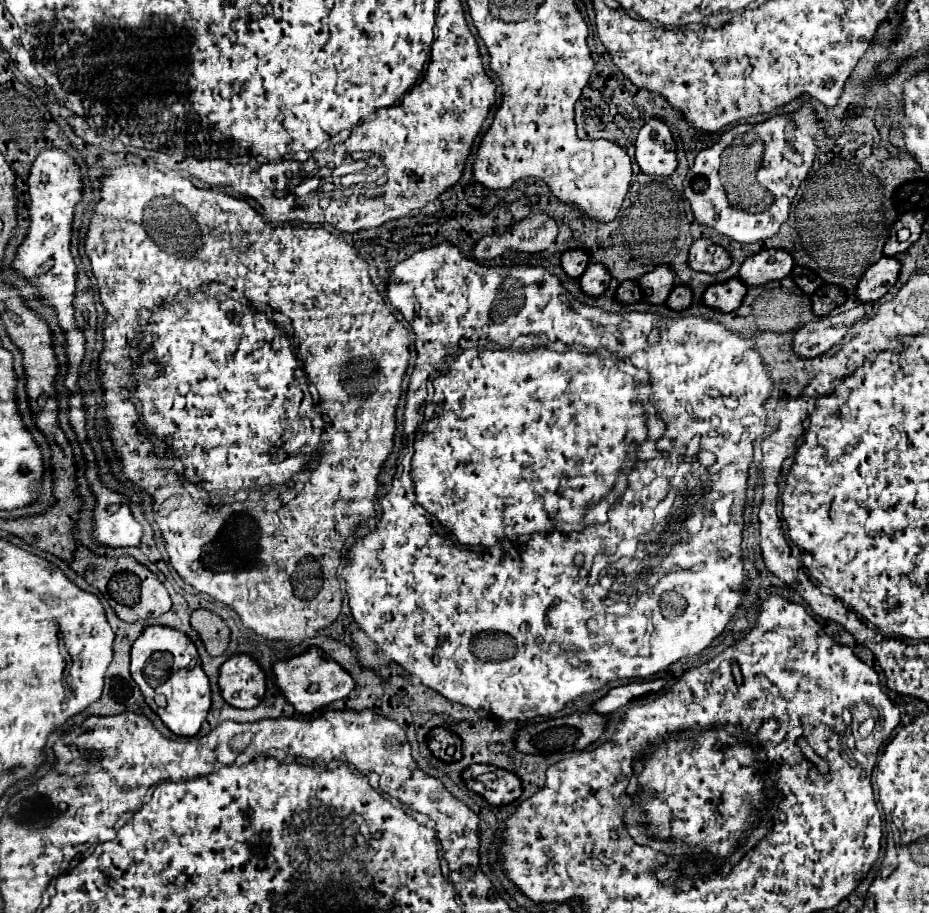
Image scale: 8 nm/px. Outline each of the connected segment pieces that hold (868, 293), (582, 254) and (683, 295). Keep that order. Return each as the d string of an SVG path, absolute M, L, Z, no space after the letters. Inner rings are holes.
M884 256L878 264L868 268L868 272L864 274L864 278L856 288L856 296L862 302L874 302L882 298L898 282L900 270L902 270L902 262L898 258Z
M572 248L572 250L566 250L560 260L562 260L562 268L564 268L564 272L568 276L580 278L584 274L590 258L592 256L590 256L588 250L584 250L584 248Z
M686 284L674 286L674 290L670 292L670 296L668 296L668 300L666 300L666 304L668 304L670 308L674 308L674 310L684 310L684 308L690 306L690 302L692 302L692 290L690 290L690 286L686 286Z

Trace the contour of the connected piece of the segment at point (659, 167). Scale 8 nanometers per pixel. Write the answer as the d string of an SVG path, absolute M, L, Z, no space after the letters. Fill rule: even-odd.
M650 118L636 138L636 162L646 174L668 176L676 170L676 142L668 124L660 118Z

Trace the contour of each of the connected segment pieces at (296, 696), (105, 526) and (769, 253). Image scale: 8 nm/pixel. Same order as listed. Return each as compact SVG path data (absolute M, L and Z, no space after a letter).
M310 648L310 650L302 652L300 656L294 656L288 660L278 660L272 670L274 670L280 692L302 714L310 714L322 706L328 706L330 702L342 700L354 690L354 678L338 662L334 662L330 656L326 656L320 648Z
M94 482L92 492L98 498L94 510L94 540L106 546L138 546L142 540L142 526L132 516L132 500L120 492Z
M770 248L770 250L762 250L762 252L750 256L742 264L738 278L748 286L758 286L758 284L766 284L770 280L780 280L780 278L788 276L792 272L794 264L796 262L788 250Z

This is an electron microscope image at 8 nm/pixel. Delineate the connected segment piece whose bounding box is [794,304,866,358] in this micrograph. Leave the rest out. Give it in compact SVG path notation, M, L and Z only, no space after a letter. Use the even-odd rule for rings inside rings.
M858 304L854 310L848 310L848 312L816 318L804 324L796 332L794 352L802 358L814 358L818 354L824 354L846 336L852 324L864 318L866 318L866 304Z

